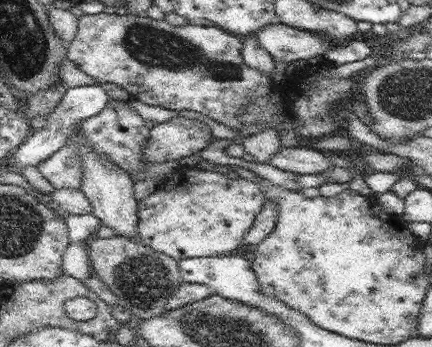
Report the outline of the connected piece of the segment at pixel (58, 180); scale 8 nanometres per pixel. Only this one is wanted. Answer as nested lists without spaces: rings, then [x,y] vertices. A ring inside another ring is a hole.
[[[67,141],[67,145],[61,151],[57,151],[51,159],[43,161],[37,169],[53,185],[55,191],[83,187],[85,169],[77,153],[77,145],[73,145],[71,141]]]

